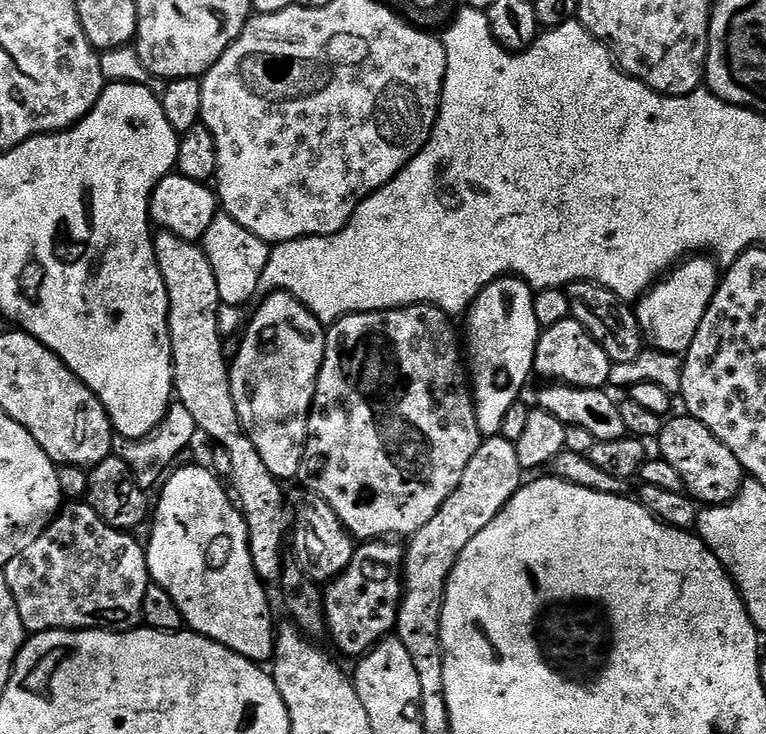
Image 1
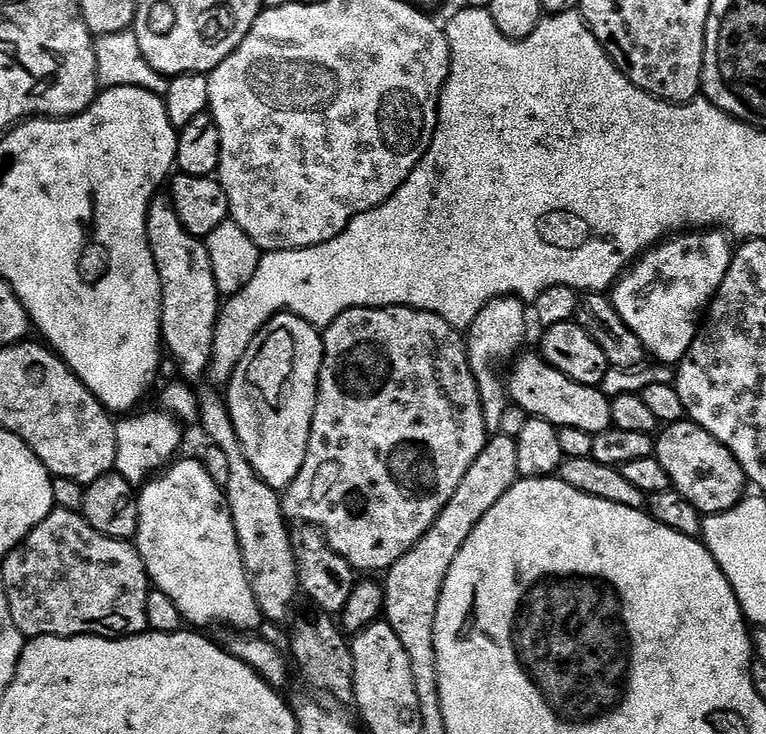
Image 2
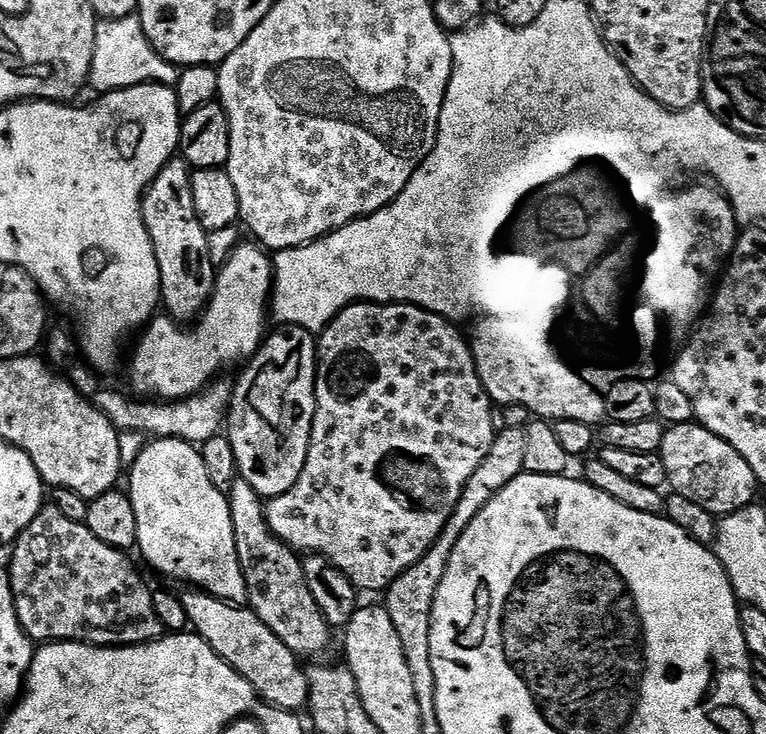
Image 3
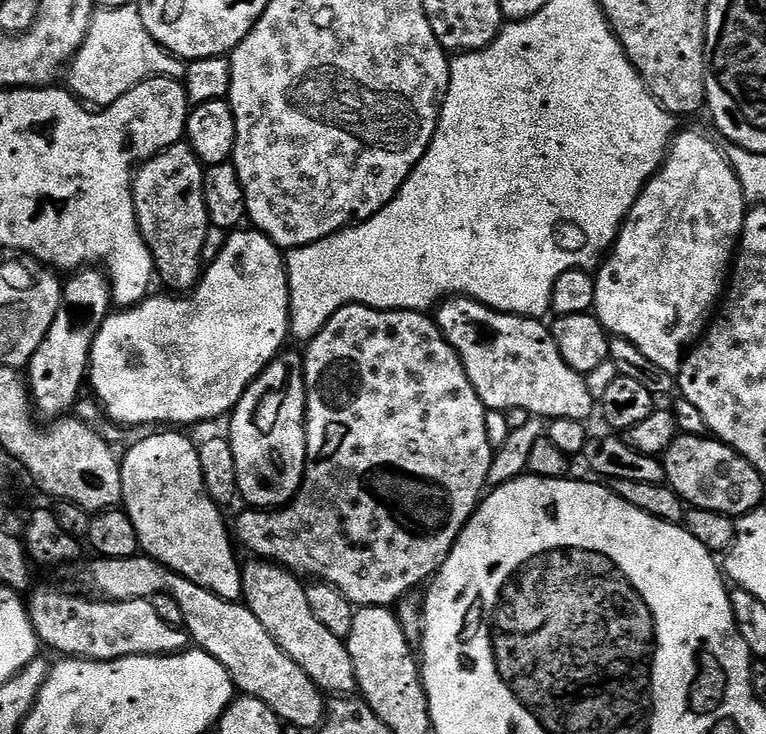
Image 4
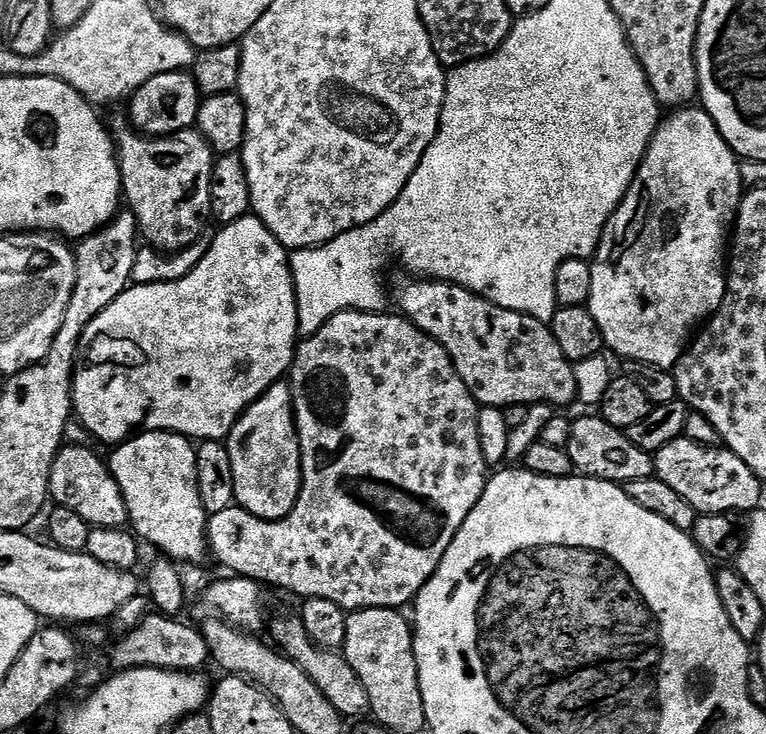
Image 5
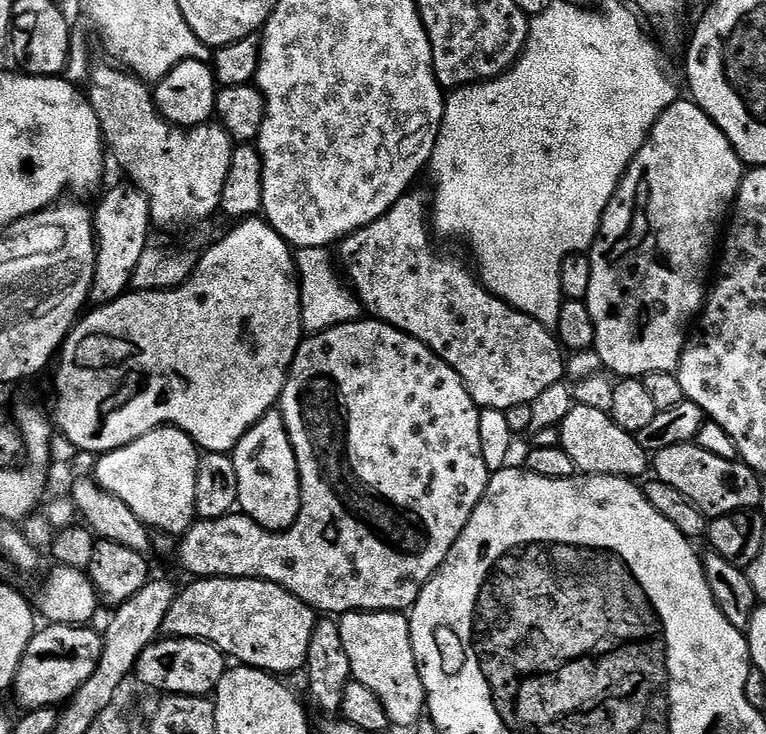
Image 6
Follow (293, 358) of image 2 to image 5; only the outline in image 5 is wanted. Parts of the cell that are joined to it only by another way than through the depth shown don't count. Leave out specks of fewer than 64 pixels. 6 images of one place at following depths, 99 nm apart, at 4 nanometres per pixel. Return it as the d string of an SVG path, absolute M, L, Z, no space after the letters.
M281 382L268 388L232 427L226 443L230 466L234 466L236 504L263 520L289 516L300 497L300 483L304 481L291 387Z

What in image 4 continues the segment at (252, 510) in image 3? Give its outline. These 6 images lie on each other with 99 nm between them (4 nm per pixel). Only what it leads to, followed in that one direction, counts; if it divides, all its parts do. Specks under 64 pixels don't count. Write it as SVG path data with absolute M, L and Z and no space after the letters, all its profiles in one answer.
M252 558L249 561L249 564L245 563L240 570L242 600L252 611L254 618L258 618L258 622L262 622L262 626L266 626L266 634L270 634L270 638L274 638L274 642L278 642L280 649L290 658L294 658L294 662L298 662L298 666L302 666L302 670L306 670L308 677L318 685L321 692L331 694L333 697L355 693L357 691L356 675L348 645L334 634L330 634L330 630L326 630L326 626L322 626L322 622L318 622L314 610L310 610L310 601L306 598L305 581L295 572L288 571L281 564L273 564L270 560Z

